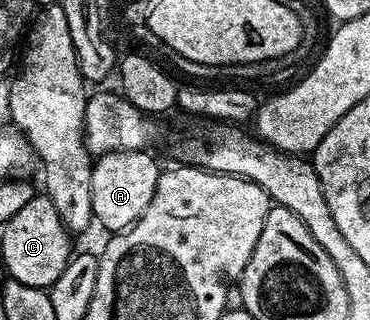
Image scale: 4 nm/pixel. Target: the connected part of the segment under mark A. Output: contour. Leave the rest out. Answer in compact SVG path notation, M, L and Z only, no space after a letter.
M138 149L137 151L113 151L100 153L94 158L92 167L92 215L96 222L100 221L108 230L108 234L122 233L130 229L137 219L149 207L149 199L153 199L153 191L157 191L157 179L161 172L150 152Z

